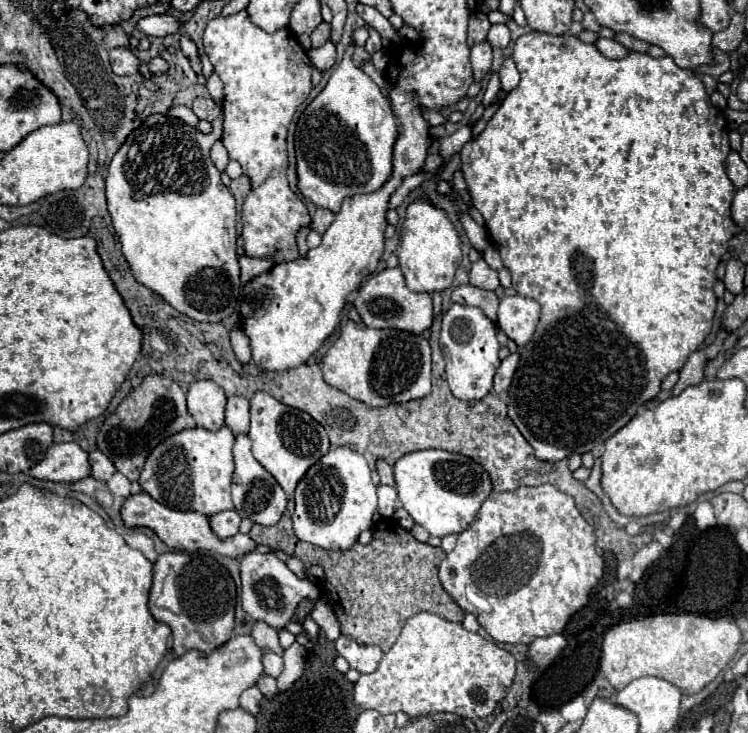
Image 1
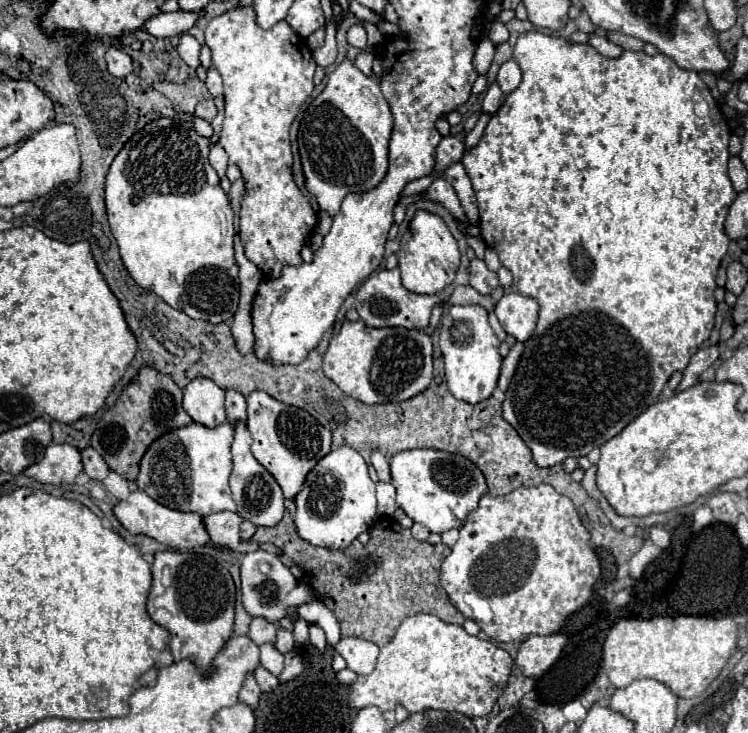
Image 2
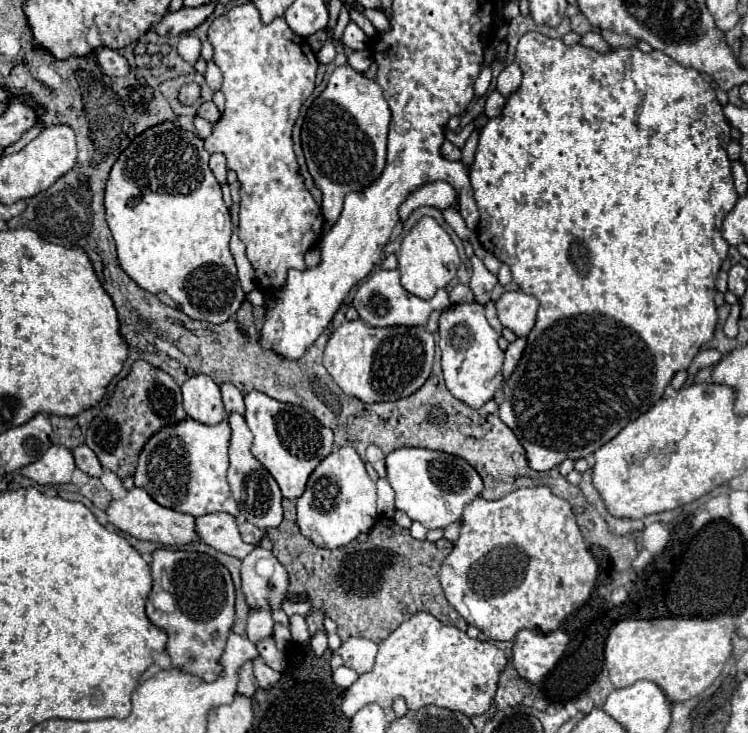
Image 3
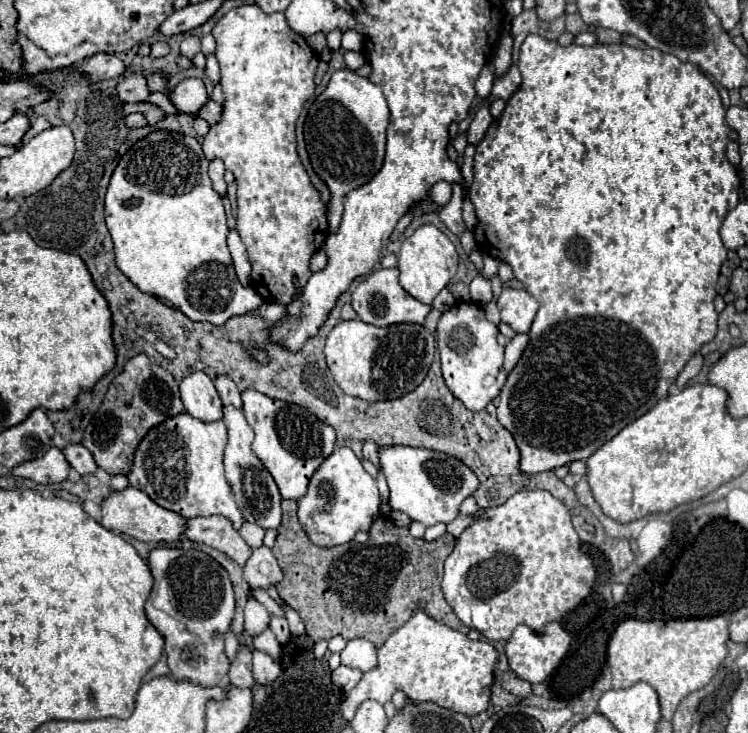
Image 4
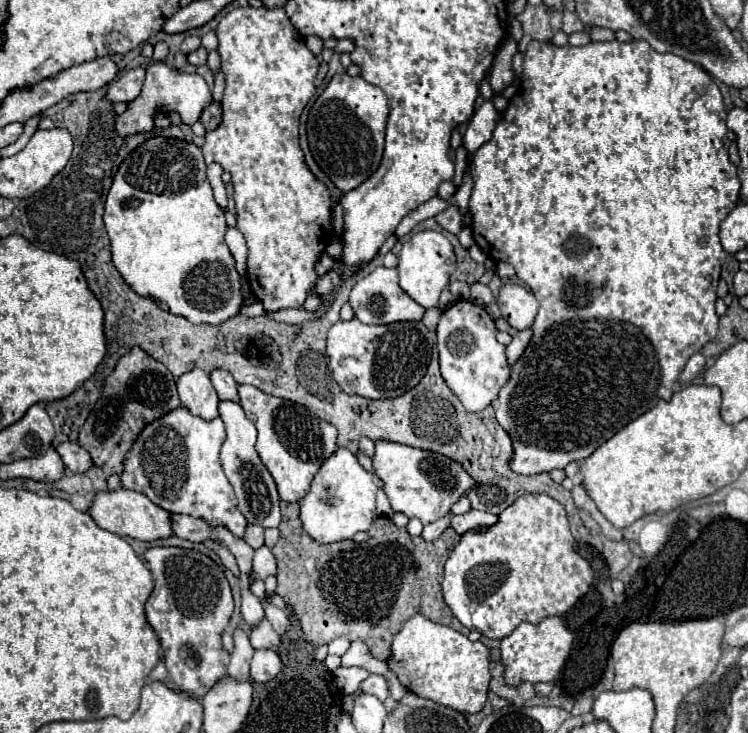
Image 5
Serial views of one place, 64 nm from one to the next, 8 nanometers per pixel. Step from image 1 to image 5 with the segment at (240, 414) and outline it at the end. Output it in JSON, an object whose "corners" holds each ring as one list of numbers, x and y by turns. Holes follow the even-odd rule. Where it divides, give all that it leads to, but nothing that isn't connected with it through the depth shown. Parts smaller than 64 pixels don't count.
{"corners":[[218,368,218,370,212,370,210,374,210,380,220,396,220,400,234,400,238,402,238,392,236,392,236,382,232,378,232,374,224,368]]}

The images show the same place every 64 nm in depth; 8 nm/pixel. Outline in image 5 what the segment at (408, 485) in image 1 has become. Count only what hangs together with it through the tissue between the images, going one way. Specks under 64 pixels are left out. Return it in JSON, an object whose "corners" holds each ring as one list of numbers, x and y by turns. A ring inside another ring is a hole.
{"corners":[[376,440,372,466,378,478,384,482,384,492,394,512,402,512,408,518,420,518,422,524,430,524,450,514,450,506,474,484,458,462,436,452,396,444,390,440]]}

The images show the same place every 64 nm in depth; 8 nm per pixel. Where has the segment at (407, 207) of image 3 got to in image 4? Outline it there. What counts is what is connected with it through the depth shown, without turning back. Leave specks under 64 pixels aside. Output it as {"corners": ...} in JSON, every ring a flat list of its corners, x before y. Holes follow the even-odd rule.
{"corners":[[438,182,436,186,432,186,430,190,430,198,442,208,450,202,450,196,452,196,452,186,446,184,446,182]]}

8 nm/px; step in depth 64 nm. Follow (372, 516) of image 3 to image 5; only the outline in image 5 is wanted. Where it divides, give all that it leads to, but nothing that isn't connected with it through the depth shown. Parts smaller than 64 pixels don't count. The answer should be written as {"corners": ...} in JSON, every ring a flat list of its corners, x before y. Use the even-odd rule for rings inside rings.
{"corners":[[338,448,318,470,310,492,300,500,300,520,304,530,320,544,352,538,360,530,370,530,376,518,376,476,366,472,348,448]]}

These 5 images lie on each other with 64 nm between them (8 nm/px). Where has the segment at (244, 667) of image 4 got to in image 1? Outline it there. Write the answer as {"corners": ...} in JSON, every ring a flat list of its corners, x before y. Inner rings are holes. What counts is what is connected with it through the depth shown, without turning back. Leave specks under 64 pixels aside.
{"corners":[[250,686,248,690,244,690,242,692,242,696,240,696,240,706,244,708,244,710,248,710,250,714,258,714,258,704,260,704,260,700,262,700,262,692,256,688,256,686]]}

